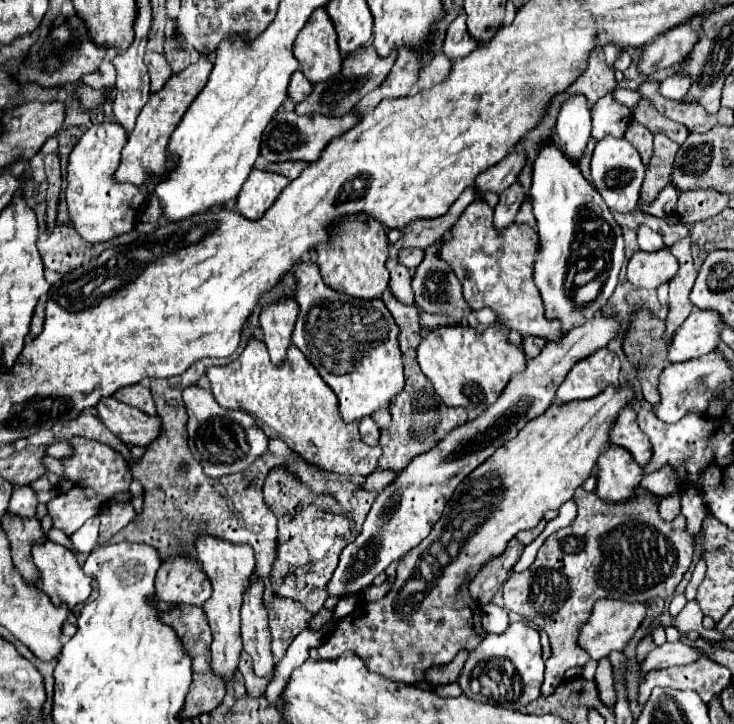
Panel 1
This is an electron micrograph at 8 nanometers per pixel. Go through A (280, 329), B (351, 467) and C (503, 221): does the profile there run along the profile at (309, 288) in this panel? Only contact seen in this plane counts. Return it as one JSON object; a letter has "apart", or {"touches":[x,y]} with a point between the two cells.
{"A":{"touches":[297,319]},"B":{"touches":[325,383]},"C":"apart"}

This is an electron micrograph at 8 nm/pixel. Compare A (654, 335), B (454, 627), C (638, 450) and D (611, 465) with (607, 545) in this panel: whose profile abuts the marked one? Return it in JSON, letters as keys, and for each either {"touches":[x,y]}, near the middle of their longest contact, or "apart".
{"A":"apart","B":{"touches":[574,490]},"C":"apart","D":{"touches":[614,501]}}

